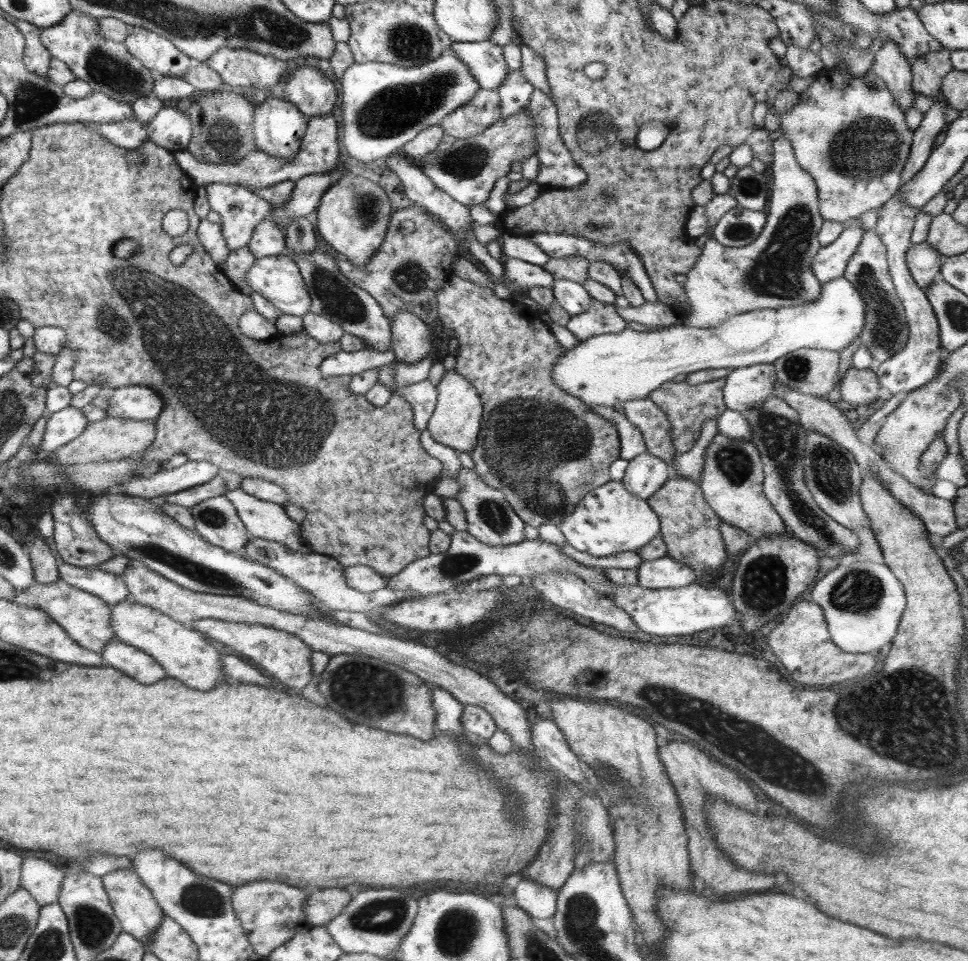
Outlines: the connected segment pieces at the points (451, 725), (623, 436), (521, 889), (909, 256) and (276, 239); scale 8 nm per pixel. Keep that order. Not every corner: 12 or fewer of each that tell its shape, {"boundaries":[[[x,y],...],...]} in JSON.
{"boundaries":[[[431,686],[437,732],[462,741],[463,704]],[[610,406],[590,410],[616,425],[619,459],[646,453],[644,437],[624,413]],[[522,878],[518,907],[536,918],[552,918],[557,892]],[[924,241],[905,259],[912,278],[926,292],[945,256]],[[259,222],[249,250],[256,259],[286,254],[284,230]]]}

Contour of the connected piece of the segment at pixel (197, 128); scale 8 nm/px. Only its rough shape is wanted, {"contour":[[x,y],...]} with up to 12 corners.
{"contour":[[198,92],[185,149],[236,164],[257,149],[255,106],[241,93]]}

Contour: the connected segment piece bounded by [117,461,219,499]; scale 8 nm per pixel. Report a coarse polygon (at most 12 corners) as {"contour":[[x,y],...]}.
{"contour":[[210,462],[119,482],[126,495],[154,499],[211,481]]}

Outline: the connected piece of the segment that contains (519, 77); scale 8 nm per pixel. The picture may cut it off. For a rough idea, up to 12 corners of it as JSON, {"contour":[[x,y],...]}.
{"contour":[[511,70],[496,90],[500,120],[526,109],[534,89]]}

